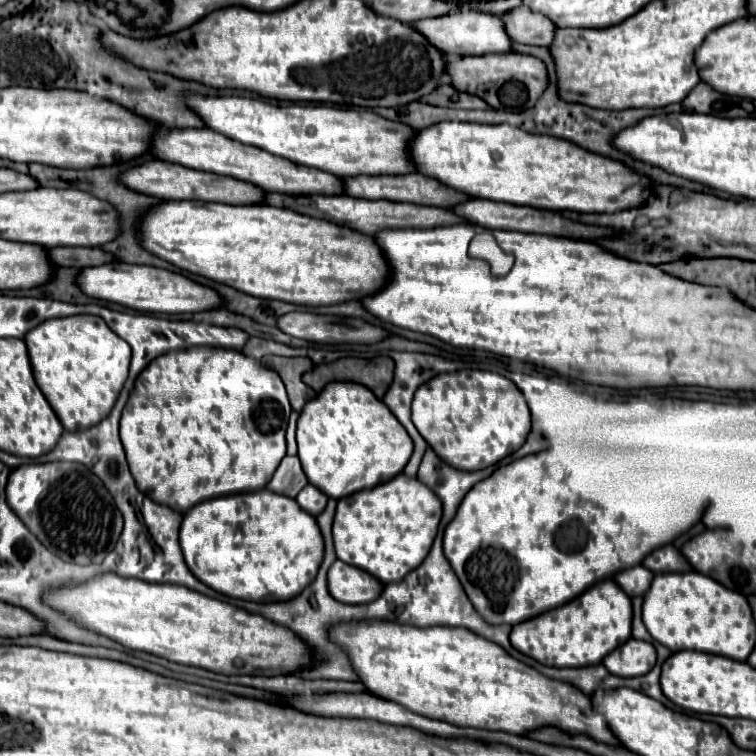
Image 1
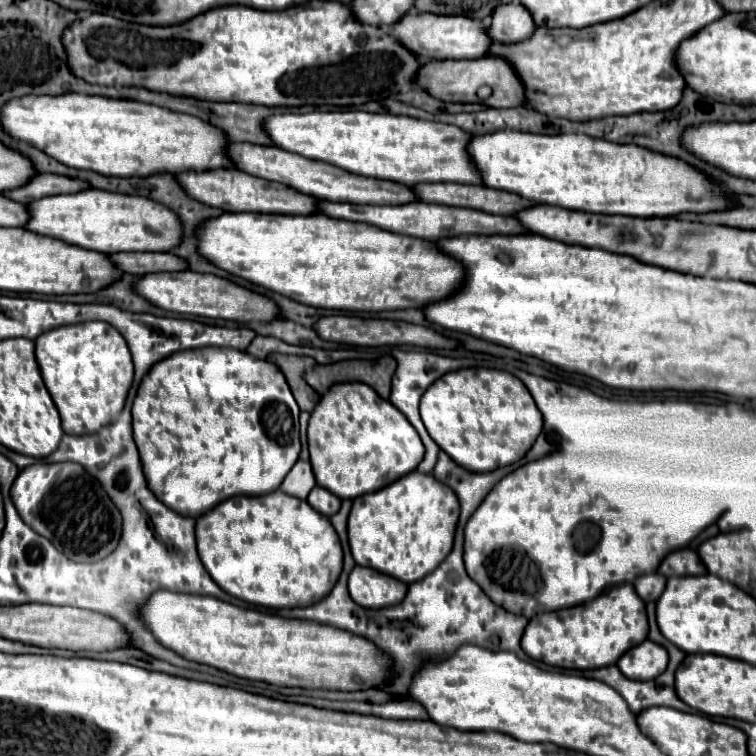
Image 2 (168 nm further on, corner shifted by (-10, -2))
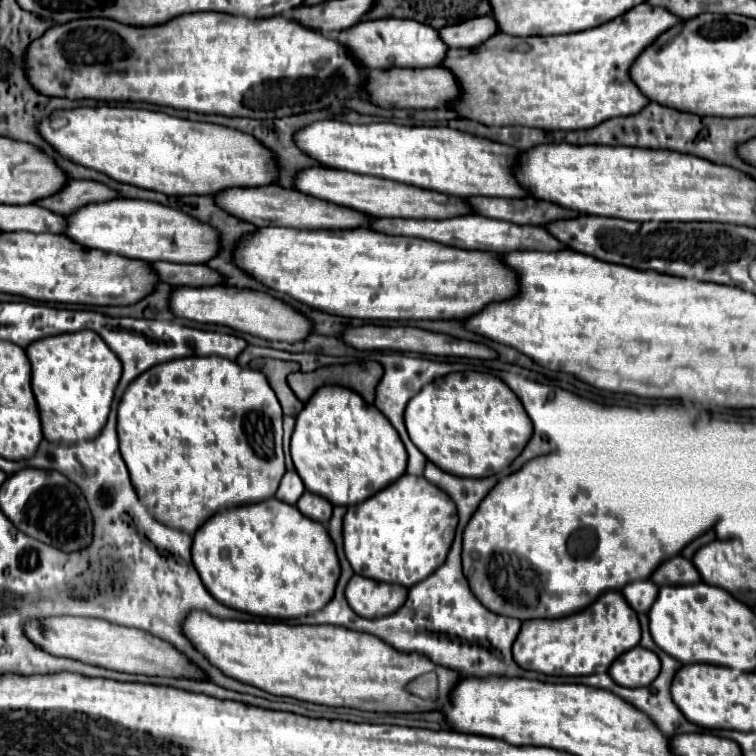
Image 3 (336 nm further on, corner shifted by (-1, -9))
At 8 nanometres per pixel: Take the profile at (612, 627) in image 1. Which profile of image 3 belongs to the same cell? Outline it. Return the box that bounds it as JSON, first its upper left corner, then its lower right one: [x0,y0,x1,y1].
[512,591,640,675]

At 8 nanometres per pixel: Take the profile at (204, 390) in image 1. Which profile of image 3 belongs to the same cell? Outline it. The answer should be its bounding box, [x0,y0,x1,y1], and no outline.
[118,357,286,535]

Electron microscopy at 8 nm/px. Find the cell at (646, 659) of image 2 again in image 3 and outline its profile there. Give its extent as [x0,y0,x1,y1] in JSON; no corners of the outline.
[608,645,660,687]

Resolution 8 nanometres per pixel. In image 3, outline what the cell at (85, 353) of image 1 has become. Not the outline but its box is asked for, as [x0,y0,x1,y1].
[26,331,122,445]

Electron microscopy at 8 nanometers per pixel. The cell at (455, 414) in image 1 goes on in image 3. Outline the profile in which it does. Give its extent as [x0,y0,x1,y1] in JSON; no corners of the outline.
[406,373,532,477]

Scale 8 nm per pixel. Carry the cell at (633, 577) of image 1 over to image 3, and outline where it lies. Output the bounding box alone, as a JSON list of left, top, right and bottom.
[622,579,658,613]

